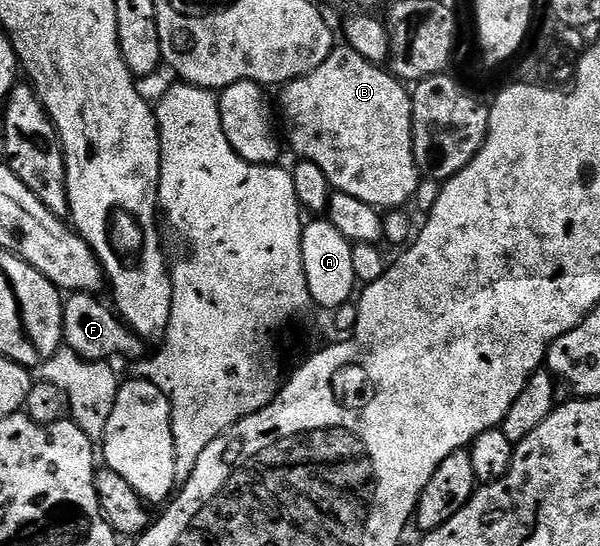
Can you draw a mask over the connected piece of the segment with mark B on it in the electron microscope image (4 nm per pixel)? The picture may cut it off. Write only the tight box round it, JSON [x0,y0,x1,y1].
[282,47,420,211]

